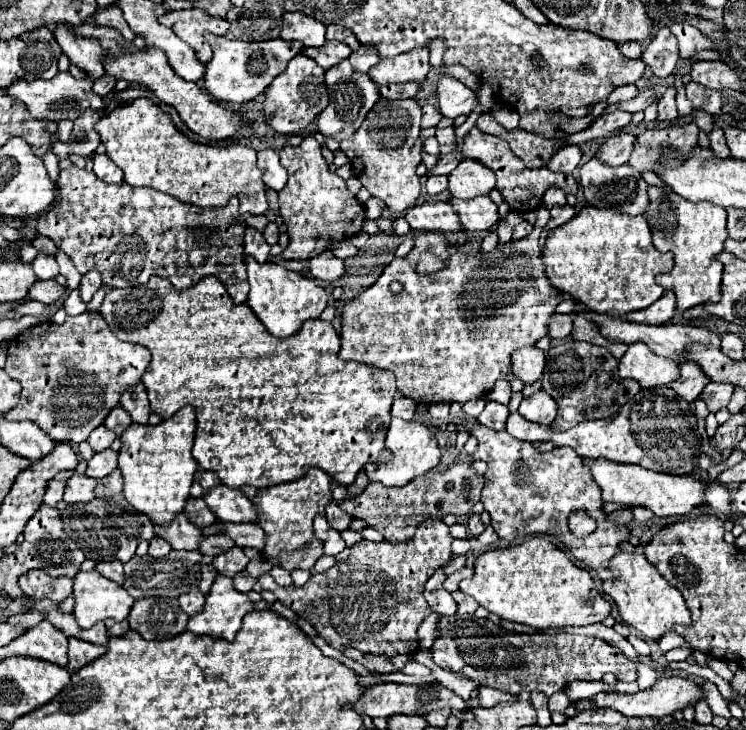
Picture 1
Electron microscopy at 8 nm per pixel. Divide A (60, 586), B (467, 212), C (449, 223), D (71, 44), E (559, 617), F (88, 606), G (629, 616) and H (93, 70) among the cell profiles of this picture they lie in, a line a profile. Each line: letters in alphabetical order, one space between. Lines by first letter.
A
B
C
D H
E
F
G

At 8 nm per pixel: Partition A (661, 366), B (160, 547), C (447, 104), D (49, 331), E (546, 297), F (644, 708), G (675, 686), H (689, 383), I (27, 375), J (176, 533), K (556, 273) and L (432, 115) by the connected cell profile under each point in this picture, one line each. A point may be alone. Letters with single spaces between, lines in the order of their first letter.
A
B
C
D I
E
F G
H
J
K
L

